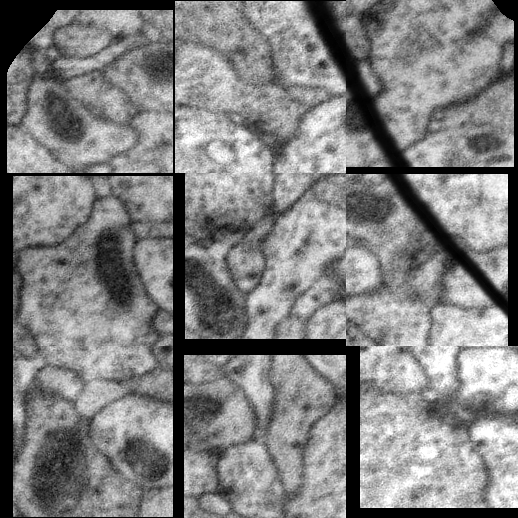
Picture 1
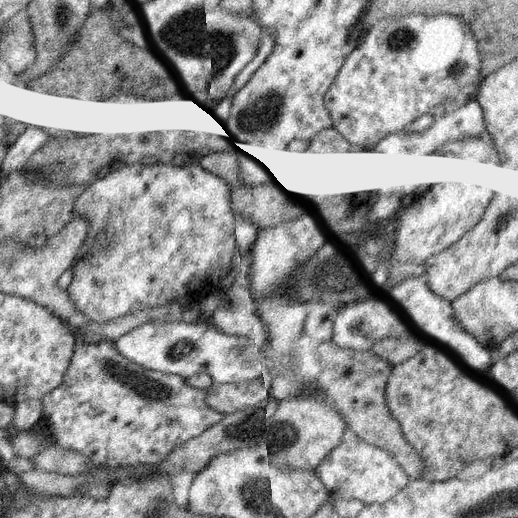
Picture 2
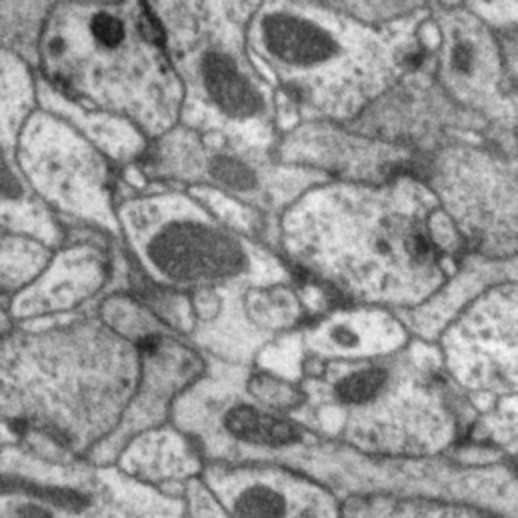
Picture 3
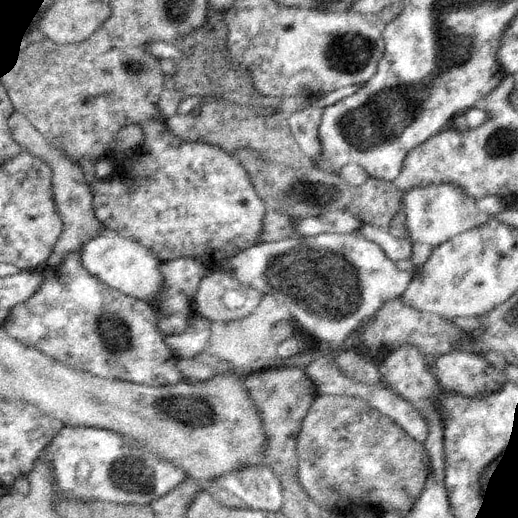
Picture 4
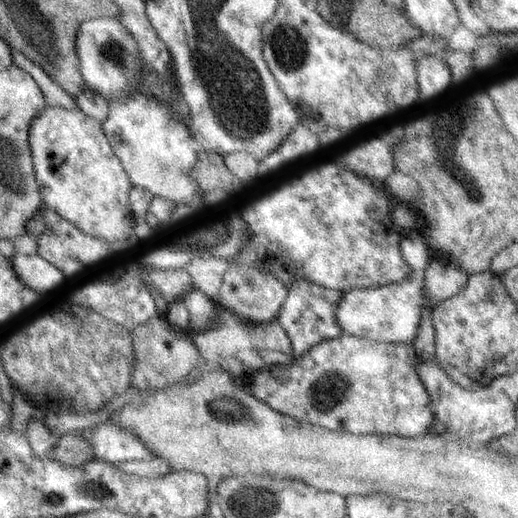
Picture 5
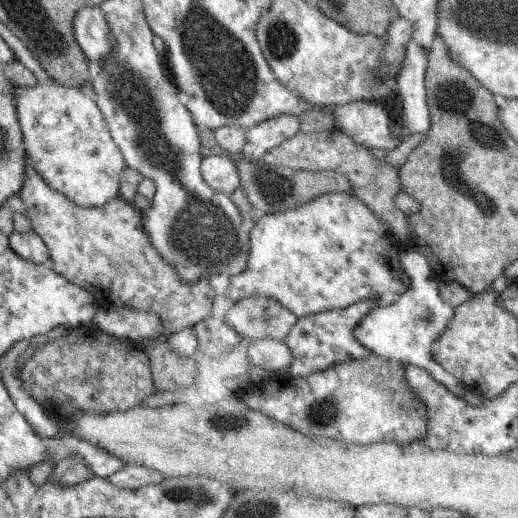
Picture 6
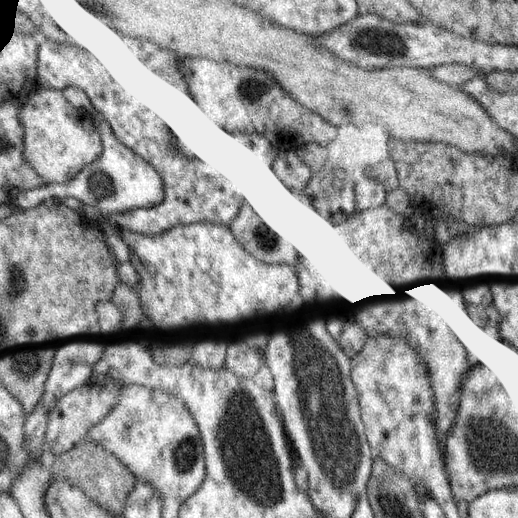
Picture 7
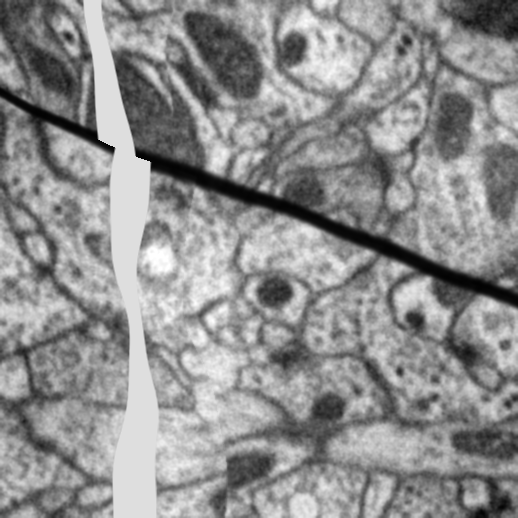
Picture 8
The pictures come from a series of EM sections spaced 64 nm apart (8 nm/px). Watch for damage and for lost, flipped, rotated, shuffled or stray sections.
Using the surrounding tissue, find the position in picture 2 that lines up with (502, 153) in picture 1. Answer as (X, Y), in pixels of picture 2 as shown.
(419, 40)

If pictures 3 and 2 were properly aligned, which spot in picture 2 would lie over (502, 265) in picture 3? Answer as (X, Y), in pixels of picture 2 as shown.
(15, 272)

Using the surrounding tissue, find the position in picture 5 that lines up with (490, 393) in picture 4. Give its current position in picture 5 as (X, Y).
(5, 282)

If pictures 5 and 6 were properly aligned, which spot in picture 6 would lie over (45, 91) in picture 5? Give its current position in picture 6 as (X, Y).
(37, 77)

